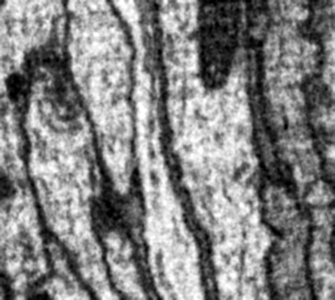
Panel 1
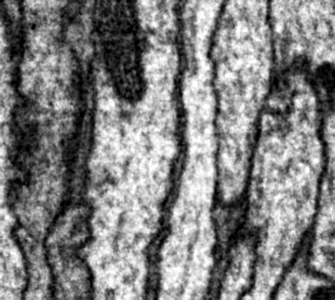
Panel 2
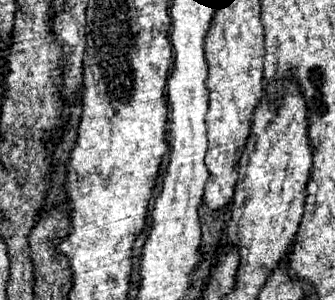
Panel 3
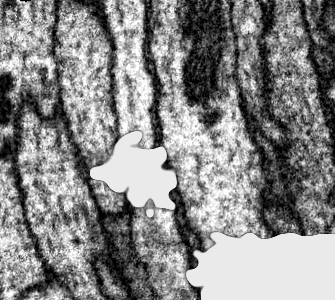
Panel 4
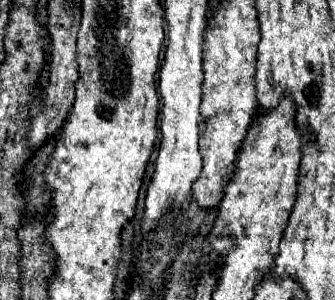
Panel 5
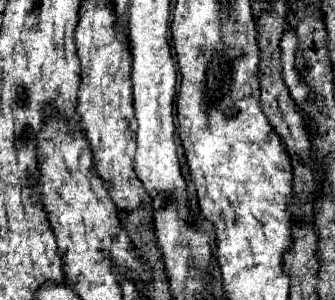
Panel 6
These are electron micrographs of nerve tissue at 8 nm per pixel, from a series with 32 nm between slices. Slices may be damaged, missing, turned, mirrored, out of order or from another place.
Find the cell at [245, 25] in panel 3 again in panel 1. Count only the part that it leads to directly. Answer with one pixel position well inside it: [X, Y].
[99, 53]

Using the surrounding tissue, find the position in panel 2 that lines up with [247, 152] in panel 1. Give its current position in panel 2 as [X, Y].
[103, 166]

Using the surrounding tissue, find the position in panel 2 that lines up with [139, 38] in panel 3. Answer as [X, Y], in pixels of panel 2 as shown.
[147, 40]

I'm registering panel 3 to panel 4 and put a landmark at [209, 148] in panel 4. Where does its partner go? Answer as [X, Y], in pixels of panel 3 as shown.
[115, 153]

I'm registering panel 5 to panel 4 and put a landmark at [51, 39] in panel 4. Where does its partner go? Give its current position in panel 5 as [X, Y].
[261, 25]

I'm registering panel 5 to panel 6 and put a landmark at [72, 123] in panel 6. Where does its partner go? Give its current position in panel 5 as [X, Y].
[262, 123]

